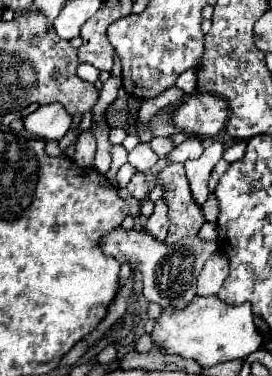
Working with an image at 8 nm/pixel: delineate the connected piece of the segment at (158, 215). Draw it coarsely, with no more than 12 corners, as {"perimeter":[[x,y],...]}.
{"perimeter":[[155,202],[155,212],[145,222],[145,232],[163,242],[169,228],[167,206]]}

